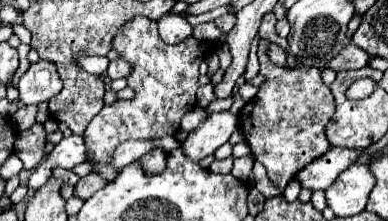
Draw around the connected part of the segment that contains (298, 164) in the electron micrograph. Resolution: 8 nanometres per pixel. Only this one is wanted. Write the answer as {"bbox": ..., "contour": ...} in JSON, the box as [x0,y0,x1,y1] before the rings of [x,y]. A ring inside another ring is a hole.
{"bbox":[237,39,335,191],"contour":[[[261,39],[257,57],[261,65],[259,73],[265,77],[265,81],[257,95],[241,109],[237,121],[247,145],[251,147],[251,155],[265,165],[273,185],[279,187],[279,191],[285,191],[287,183],[297,175],[297,171],[319,159],[331,147],[325,127],[335,113],[335,103],[329,87],[321,81],[319,69],[279,69],[265,55],[267,47],[269,39]]]}

